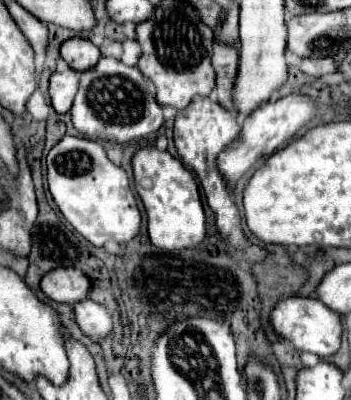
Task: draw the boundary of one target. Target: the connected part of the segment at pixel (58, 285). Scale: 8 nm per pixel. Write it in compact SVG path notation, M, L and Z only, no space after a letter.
M54 269L42 277L40 287L52 301L76 305L88 299L92 283L80 269Z

